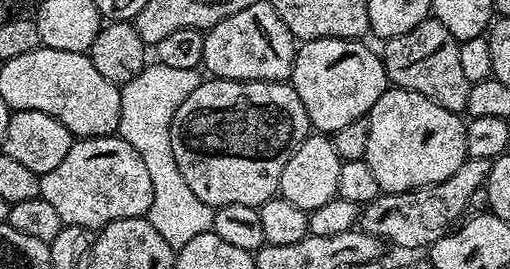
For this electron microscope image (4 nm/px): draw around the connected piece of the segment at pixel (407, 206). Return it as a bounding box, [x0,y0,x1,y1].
[358,156,491,250]

